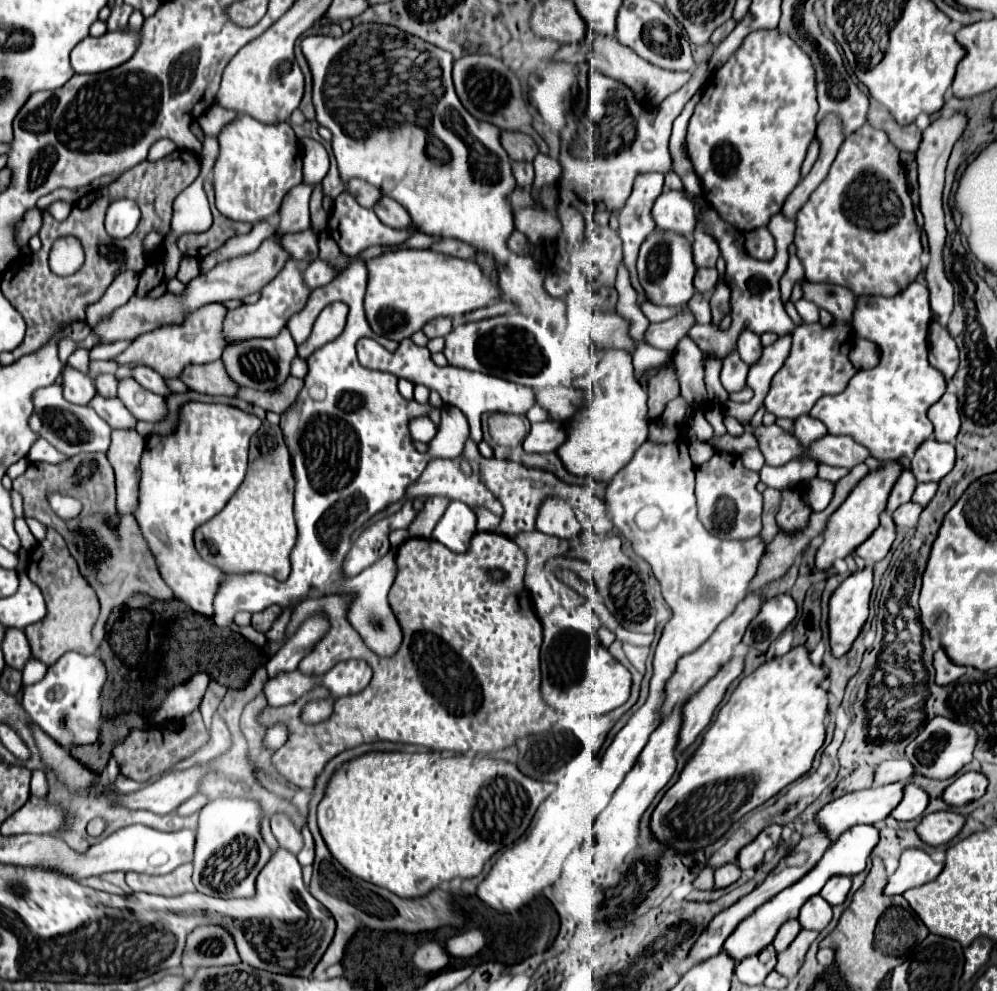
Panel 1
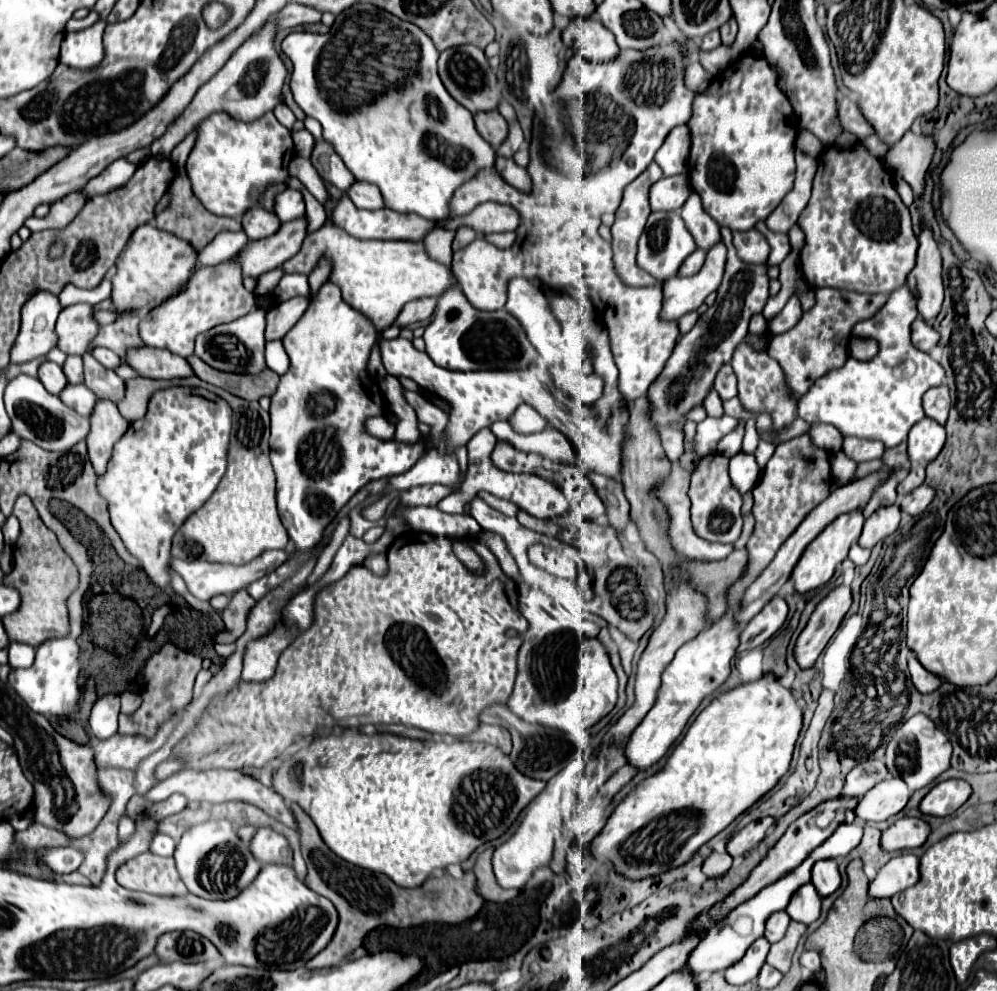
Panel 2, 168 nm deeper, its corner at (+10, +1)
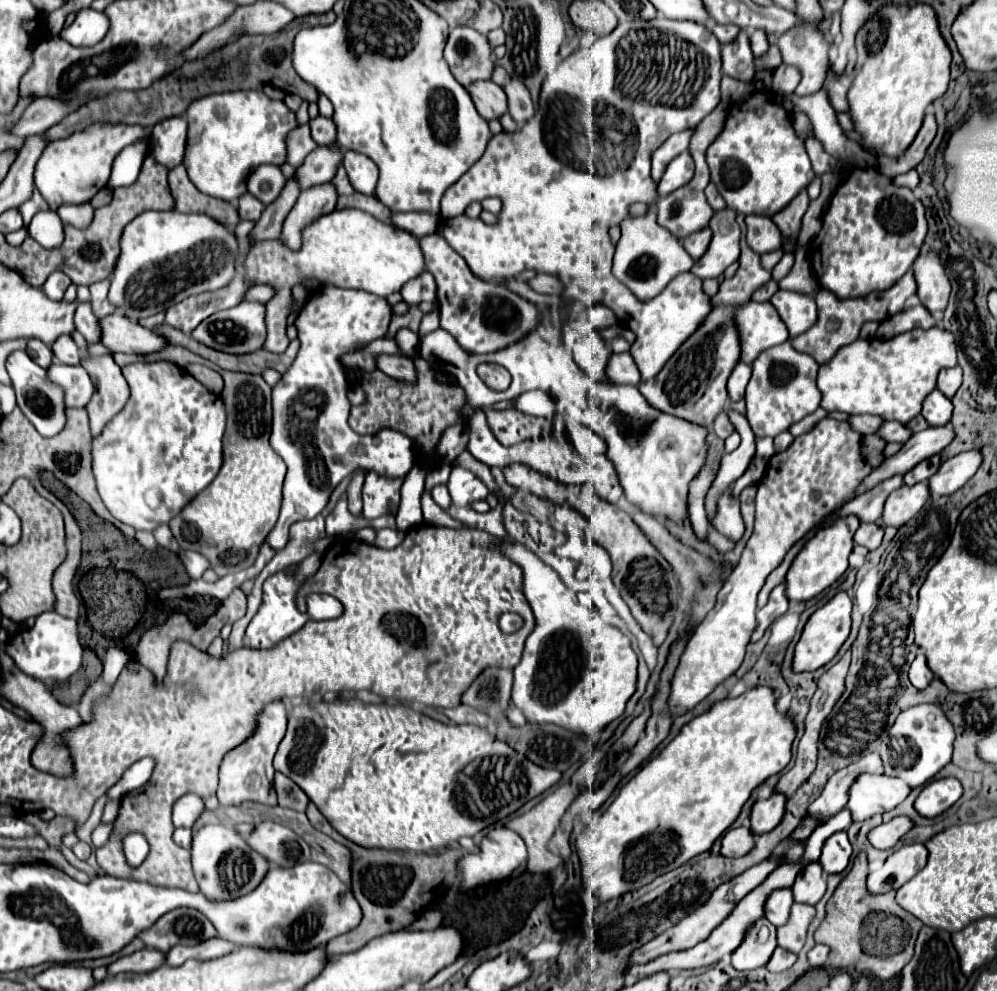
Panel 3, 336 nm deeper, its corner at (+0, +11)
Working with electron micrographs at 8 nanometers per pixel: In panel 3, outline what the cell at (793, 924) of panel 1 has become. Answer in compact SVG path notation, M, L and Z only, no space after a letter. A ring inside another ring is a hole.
M779 889L779 893L771 893L771 897L767 899L767 919L775 927L785 925L791 915L791 905L793 905L793 893L789 889Z

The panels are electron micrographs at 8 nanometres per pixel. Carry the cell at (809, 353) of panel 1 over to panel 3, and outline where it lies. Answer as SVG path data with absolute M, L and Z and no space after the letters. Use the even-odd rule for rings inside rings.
M907 271L893 287L889 287L887 291L873 291L865 297L857 297L857 299L839 299L835 293L821 289L815 293L815 303L817 303L817 321L801 335L791 339L791 345L801 351L811 355L817 365L827 363L829 359L833 359L833 355L845 347L851 345L853 341L857 341L859 337L859 329L865 321L885 321L887 317L893 317L895 313L905 309L905 301L909 295L913 295L917 289L915 279L913 279L913 271Z

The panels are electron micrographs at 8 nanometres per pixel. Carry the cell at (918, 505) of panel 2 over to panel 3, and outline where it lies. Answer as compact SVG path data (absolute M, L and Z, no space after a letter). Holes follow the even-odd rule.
M977 449L959 453L947 459L939 471L929 479L931 495L951 495L959 487L963 487L981 465L981 453Z

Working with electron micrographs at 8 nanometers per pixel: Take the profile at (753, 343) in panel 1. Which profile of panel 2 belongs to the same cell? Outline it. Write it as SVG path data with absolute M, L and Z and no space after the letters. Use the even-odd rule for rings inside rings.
M741 343L731 359L731 367L737 375L737 397L741 401L741 407L751 413L769 413L775 429L789 427L797 417L797 397L787 385L785 373L781 371L781 365L769 357L767 353L757 353L747 343Z

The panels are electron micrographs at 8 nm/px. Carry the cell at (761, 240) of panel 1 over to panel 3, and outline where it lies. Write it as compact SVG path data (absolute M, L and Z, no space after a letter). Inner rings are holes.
M747 215L747 245L757 253L771 253L781 247L781 231L771 219L759 215Z

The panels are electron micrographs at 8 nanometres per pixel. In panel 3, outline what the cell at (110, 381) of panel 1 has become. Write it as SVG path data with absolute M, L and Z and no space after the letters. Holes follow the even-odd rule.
M71 335L59 337L59 341L51 345L51 351L55 353L55 363L59 361L63 365L81 365L81 353Z

